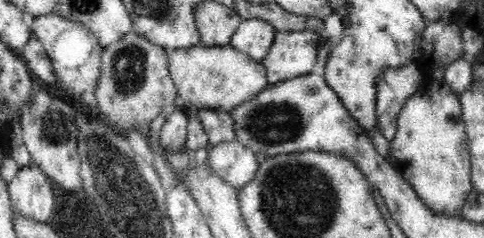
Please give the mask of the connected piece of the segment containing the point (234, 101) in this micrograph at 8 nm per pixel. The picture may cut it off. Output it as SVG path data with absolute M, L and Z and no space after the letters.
M230 44L214 47L196 45L171 50L168 61L178 95L186 105L194 105L197 109L212 108L229 113L237 105L256 97L269 84L264 64Z

